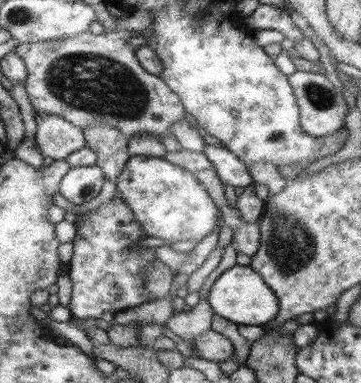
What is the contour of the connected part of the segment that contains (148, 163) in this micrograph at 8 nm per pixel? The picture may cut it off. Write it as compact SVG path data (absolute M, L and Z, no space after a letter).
M141 155L129 156L125 167L115 179L116 192L119 192L131 213L135 215L135 221L143 234L147 237L160 239L170 245L179 241L201 242L208 237L217 223L217 209L214 200L206 192L205 187L197 181L191 172L181 166L168 162L165 158L141 157Z

